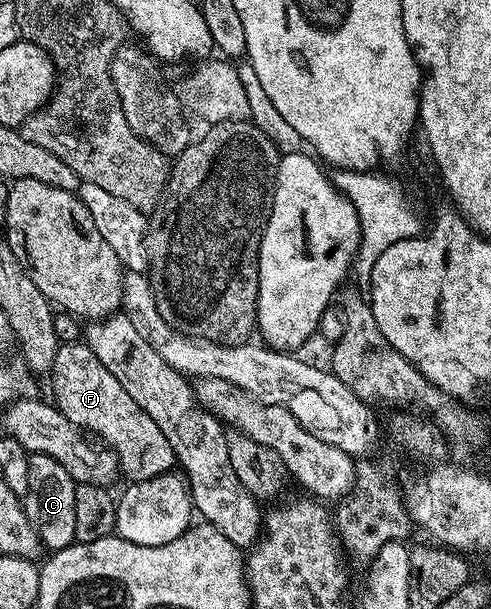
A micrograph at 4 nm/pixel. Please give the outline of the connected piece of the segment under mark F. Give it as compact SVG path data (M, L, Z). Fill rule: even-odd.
M84 342L59 343L48 379L50 379L51 386L54 387L53 403L62 411L64 418L68 418L68 422L80 426L91 436L101 440L106 447L111 448L118 455L121 475L127 476L127 481L151 480L164 475L165 472L169 472L175 467L174 451L172 446L168 446L168 438L164 438L160 426L156 426L156 422L152 422L152 418L148 418L148 414L144 414L144 410L140 410L140 406L136 406L136 402L132 402L128 390L124 390L124 386L120 386L120 382L116 382L116 378L112 378L112 374L108 374L108 370L104 370L100 358L96 358L96 354L92 354L92 350L87 344Z

